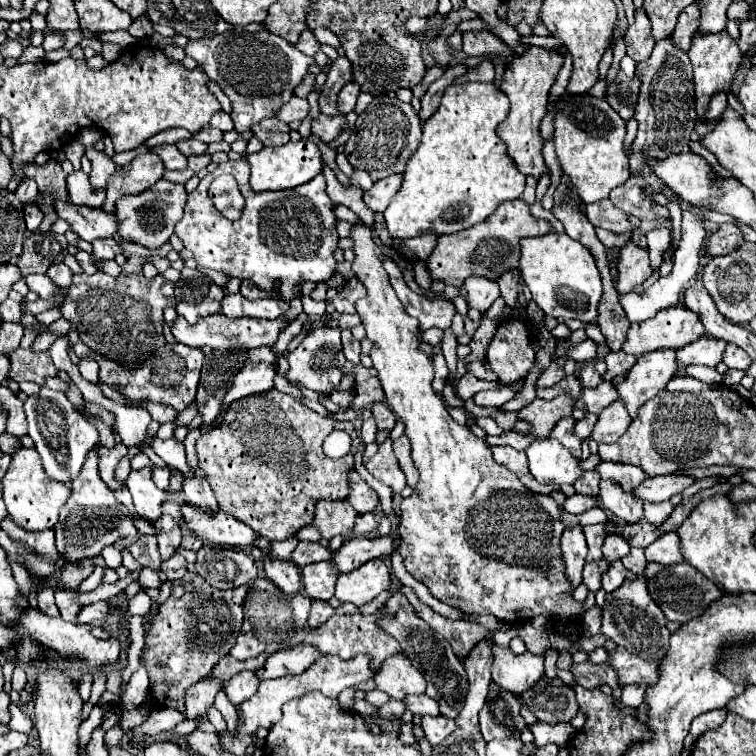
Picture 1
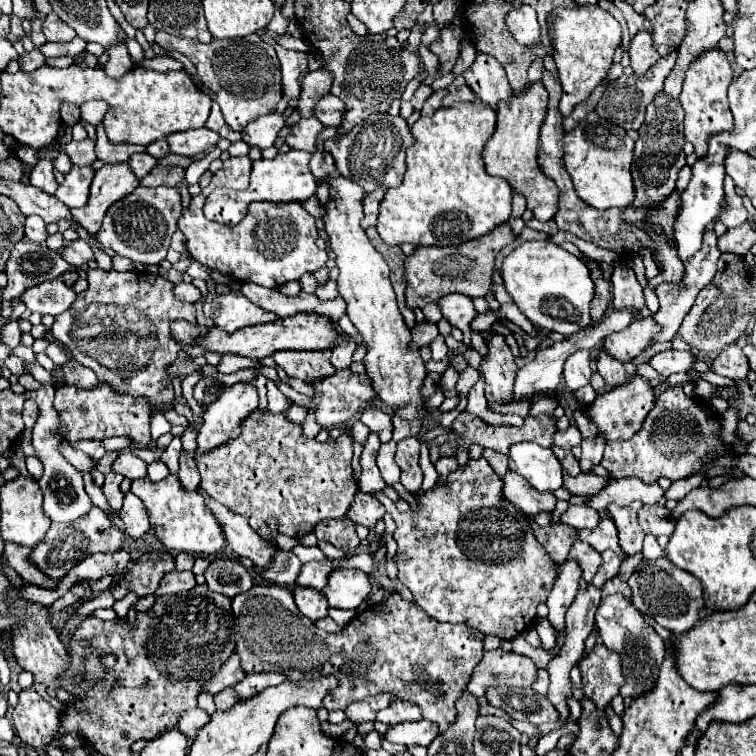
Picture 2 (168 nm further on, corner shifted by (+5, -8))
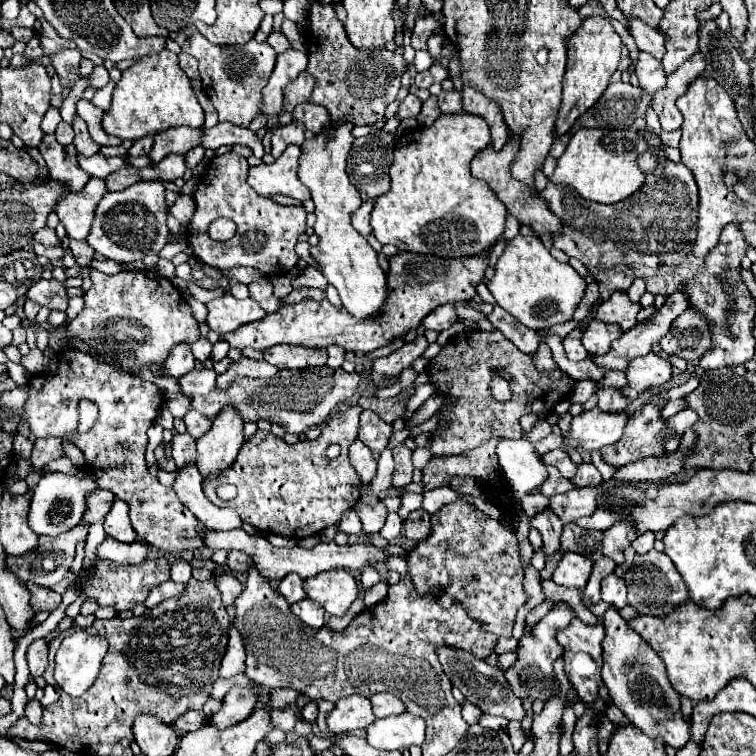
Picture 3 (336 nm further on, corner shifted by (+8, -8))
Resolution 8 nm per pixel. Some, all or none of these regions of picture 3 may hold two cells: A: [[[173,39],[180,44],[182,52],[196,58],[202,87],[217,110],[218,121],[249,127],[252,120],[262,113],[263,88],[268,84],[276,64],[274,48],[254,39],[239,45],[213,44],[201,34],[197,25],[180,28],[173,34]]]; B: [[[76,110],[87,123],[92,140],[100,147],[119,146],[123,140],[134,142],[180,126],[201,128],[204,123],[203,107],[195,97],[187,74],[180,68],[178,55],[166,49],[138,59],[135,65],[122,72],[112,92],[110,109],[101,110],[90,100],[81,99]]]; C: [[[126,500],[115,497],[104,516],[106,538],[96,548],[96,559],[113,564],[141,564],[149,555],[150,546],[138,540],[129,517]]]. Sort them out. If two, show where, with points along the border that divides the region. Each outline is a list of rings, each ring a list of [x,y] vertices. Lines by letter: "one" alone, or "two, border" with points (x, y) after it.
A: one
B: two, border (104, 111), (100, 116), (102, 129), (106, 133), (119, 137), (122, 140)
C: two, border (106, 537), (114, 537), (127, 543), (135, 539), (137, 540)

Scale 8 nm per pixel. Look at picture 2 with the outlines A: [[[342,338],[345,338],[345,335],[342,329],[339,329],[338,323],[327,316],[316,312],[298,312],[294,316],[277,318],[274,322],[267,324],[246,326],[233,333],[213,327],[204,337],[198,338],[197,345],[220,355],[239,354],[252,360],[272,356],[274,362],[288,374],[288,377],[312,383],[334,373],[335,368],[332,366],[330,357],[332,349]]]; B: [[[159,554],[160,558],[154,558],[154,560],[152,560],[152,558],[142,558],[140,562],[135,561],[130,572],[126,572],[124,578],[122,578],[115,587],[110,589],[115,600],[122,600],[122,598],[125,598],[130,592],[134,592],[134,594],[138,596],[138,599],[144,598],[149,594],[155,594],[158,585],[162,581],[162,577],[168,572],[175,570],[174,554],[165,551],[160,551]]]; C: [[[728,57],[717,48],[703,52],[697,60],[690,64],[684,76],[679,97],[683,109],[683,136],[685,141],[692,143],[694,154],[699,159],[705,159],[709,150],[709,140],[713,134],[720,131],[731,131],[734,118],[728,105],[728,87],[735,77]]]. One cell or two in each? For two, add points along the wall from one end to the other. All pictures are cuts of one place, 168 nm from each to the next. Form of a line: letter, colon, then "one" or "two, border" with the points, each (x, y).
A: two, border (331, 349), (282, 349), (275, 351), (271, 355)
B: one
C: one

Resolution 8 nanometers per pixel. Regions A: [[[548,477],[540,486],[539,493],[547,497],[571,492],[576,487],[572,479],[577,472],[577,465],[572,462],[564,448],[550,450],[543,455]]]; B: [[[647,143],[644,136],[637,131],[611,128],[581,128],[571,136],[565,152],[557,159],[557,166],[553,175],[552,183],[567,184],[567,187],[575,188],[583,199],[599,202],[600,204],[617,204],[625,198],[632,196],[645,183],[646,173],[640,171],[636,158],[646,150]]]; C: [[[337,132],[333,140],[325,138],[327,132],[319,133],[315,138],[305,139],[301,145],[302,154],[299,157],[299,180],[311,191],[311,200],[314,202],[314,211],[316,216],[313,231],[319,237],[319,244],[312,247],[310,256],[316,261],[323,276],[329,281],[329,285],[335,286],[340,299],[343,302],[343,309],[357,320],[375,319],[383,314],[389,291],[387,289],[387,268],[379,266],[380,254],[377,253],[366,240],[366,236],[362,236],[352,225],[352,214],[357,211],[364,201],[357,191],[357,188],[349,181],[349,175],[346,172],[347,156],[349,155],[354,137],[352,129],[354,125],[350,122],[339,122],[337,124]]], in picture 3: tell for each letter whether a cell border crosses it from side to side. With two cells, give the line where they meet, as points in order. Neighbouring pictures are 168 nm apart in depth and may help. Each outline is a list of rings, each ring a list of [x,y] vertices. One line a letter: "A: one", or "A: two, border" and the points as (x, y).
A: two, border (547, 465), (555, 467), (563, 476), (571, 481)
B: one
C: one

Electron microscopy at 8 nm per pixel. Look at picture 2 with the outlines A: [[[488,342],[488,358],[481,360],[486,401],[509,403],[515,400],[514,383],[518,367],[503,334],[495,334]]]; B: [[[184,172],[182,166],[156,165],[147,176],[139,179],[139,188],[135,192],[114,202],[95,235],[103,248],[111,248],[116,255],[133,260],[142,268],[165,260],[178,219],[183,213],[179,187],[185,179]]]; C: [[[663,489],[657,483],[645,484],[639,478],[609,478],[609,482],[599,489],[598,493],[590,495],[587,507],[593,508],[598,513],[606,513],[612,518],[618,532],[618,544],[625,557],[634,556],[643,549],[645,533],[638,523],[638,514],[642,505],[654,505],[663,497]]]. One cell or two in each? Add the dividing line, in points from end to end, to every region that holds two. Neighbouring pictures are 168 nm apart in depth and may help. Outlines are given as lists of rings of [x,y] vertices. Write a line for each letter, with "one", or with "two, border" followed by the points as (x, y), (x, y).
A: one
B: two, border (139, 187), (158, 185), (178, 187)
C: two, border (642, 504), (637, 502), (628, 505), (611, 503), (606, 512)

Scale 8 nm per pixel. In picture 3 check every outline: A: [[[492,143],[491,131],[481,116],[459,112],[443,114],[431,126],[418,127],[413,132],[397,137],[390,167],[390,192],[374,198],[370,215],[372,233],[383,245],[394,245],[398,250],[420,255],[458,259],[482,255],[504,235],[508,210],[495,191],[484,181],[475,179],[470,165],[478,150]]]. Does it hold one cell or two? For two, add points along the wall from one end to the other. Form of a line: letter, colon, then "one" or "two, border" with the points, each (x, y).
A: one

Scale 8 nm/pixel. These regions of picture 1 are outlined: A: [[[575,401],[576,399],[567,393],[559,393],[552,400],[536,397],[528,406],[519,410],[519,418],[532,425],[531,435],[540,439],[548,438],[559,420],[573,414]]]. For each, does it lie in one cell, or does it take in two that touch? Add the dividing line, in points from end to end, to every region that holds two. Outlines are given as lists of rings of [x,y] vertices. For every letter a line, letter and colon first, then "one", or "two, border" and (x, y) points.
A: one

